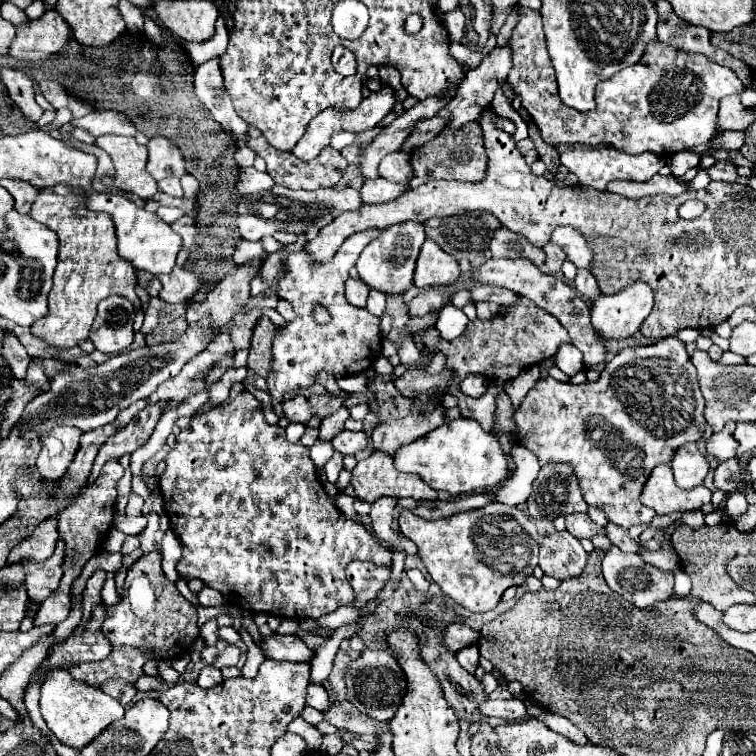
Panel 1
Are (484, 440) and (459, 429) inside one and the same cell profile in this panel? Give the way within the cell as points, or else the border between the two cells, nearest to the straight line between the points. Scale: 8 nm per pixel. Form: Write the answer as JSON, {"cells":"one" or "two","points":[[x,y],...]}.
{"cells":"one","points":[[472,435]]}

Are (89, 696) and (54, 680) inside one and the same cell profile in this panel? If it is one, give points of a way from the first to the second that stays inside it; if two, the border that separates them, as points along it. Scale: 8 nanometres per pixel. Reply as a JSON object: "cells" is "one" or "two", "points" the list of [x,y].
{"cells":"one","points":[[70,691]]}

